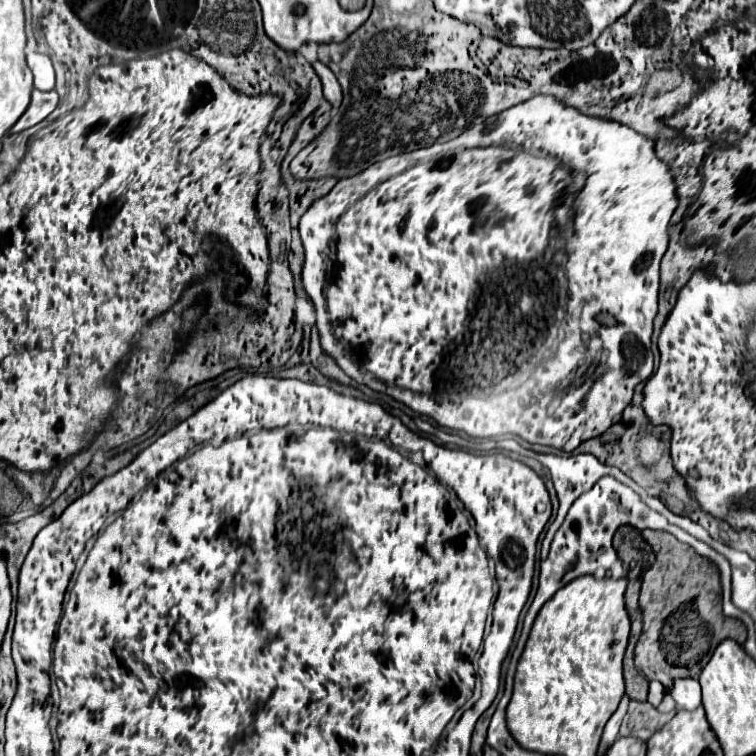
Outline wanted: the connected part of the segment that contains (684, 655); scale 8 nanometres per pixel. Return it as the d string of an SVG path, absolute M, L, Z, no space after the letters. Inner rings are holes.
M643 530L641 534L651 544L657 558L643 576L643 586L639 596L639 606L643 608L643 634L635 646L635 666L649 680L659 680L665 686L665 690L669 690L673 678L685 678L685 676L699 678L701 670L711 660L721 640L733 638L739 644L743 644L747 638L747 628L741 620L727 618L721 612L721 574L715 562L699 556L689 544L679 542L667 532Z

